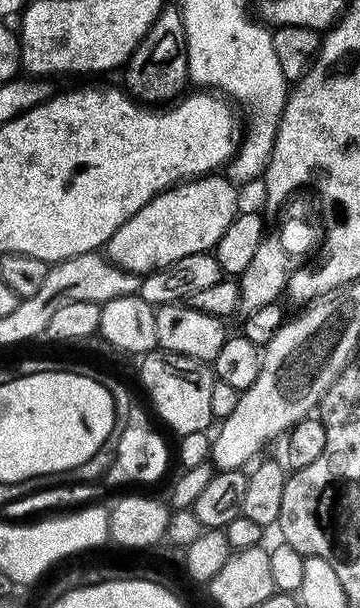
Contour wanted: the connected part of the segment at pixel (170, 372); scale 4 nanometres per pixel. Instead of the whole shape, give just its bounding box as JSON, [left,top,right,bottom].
[140,348,215,436]

